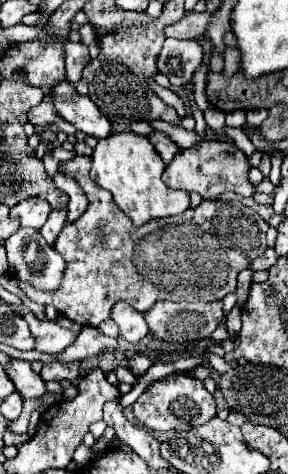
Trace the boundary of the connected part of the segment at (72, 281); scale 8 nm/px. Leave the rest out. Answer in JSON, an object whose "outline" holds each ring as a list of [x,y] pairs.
{"outline":[[[75,156],[73,160],[61,162],[57,170],[65,170],[65,174],[73,176],[73,180],[85,190],[89,198],[87,212],[71,224],[65,224],[57,242],[55,250],[65,258],[67,270],[65,278],[61,282],[61,290],[53,294],[39,294],[37,290],[29,290],[29,286],[21,286],[21,290],[39,304],[53,306],[61,316],[81,324],[81,326],[99,326],[101,322],[111,318],[111,308],[117,302],[127,302],[137,312],[147,312],[155,302],[169,300],[169,302],[193,302],[203,300],[205,302],[205,290],[211,290],[213,300],[221,300],[227,294],[235,292],[237,286],[237,274],[251,266],[251,262],[261,256],[267,248],[265,234],[267,234],[267,222],[251,208],[231,202],[231,200],[219,200],[209,202],[203,200],[195,210],[185,210],[179,216],[163,218],[147,222],[145,226],[133,226],[121,210],[117,210],[117,204],[113,202],[113,196],[107,190],[101,190],[91,178],[89,178],[89,166],[91,156]]]}

